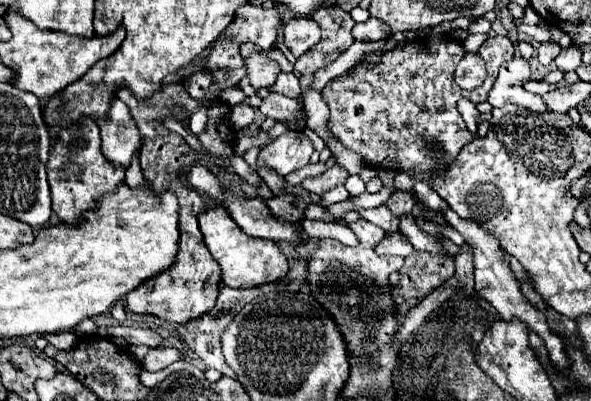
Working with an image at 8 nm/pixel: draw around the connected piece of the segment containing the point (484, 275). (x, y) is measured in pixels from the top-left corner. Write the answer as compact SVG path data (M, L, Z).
M446 209L444 211L444 219L472 245L472 251L474 251L474 281L476 281L476 293L486 299L498 313L502 319L510 319L510 317L518 317L520 321L524 321L532 331L536 331L546 347L548 347L548 353L550 353L550 359L556 367L568 367L568 359L566 359L566 353L564 353L564 343L558 335L554 335L550 329L548 329L548 323L546 323L546 317L534 309L530 305L530 301L520 293L520 285L518 285L518 279L514 277L514 273L510 271L508 263L504 261L502 257L502 247L500 243L490 235L490 233L484 233L484 229L480 229L474 221L468 221L468 219L460 219L452 209Z

